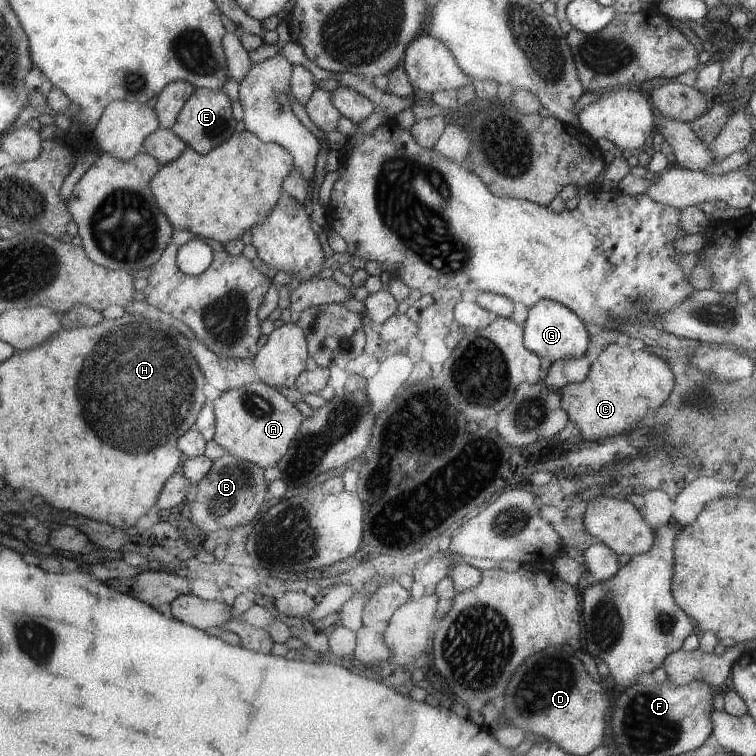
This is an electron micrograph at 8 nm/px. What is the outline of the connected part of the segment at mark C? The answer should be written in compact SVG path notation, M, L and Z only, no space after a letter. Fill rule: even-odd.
M607 344L593 363L584 380L569 382L560 389L561 409L578 428L585 440L597 440L619 434L621 426L633 424L649 408L657 408L669 396L674 377L659 356L645 350L631 350L629 346Z

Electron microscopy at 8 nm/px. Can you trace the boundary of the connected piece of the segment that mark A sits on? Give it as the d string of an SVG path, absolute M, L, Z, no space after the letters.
M255 380L239 388L224 391L212 402L214 407L213 440L226 452L240 460L257 464L259 468L275 466L296 439L301 425L301 414L287 402L275 387L269 388L263 381Z

